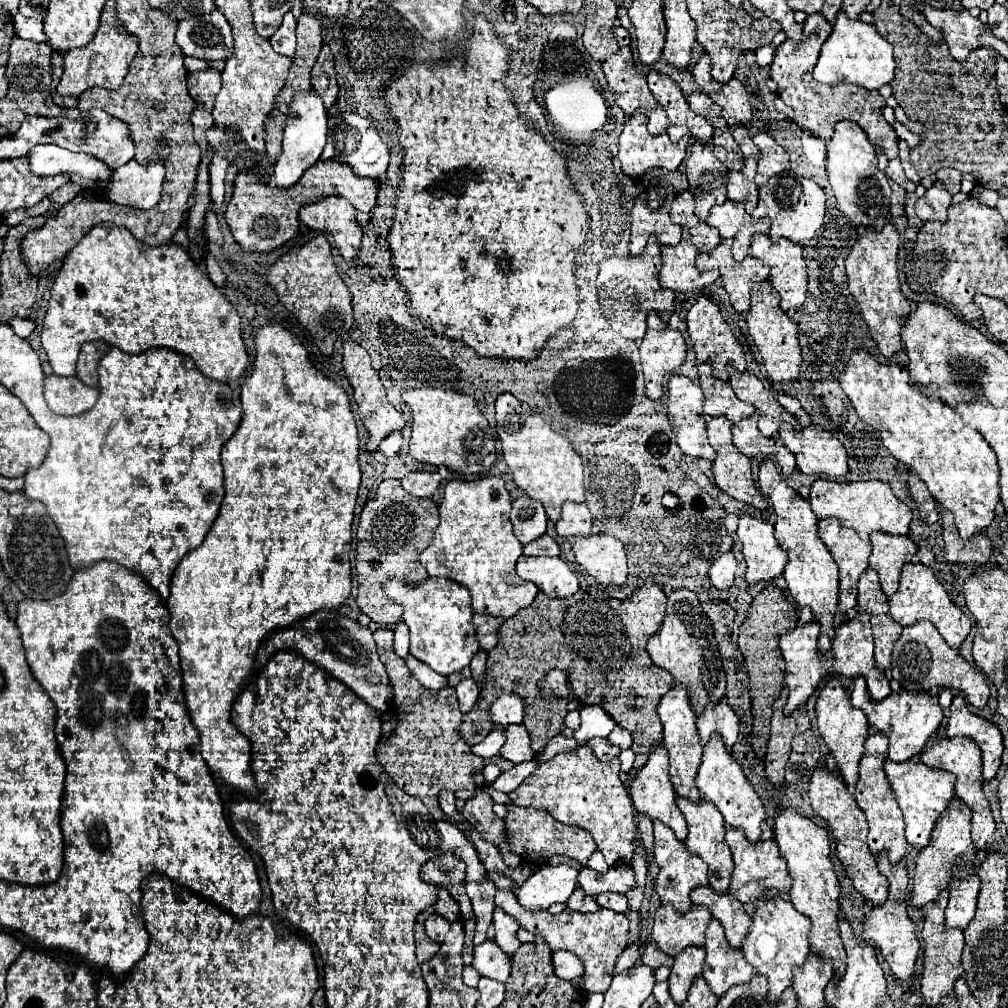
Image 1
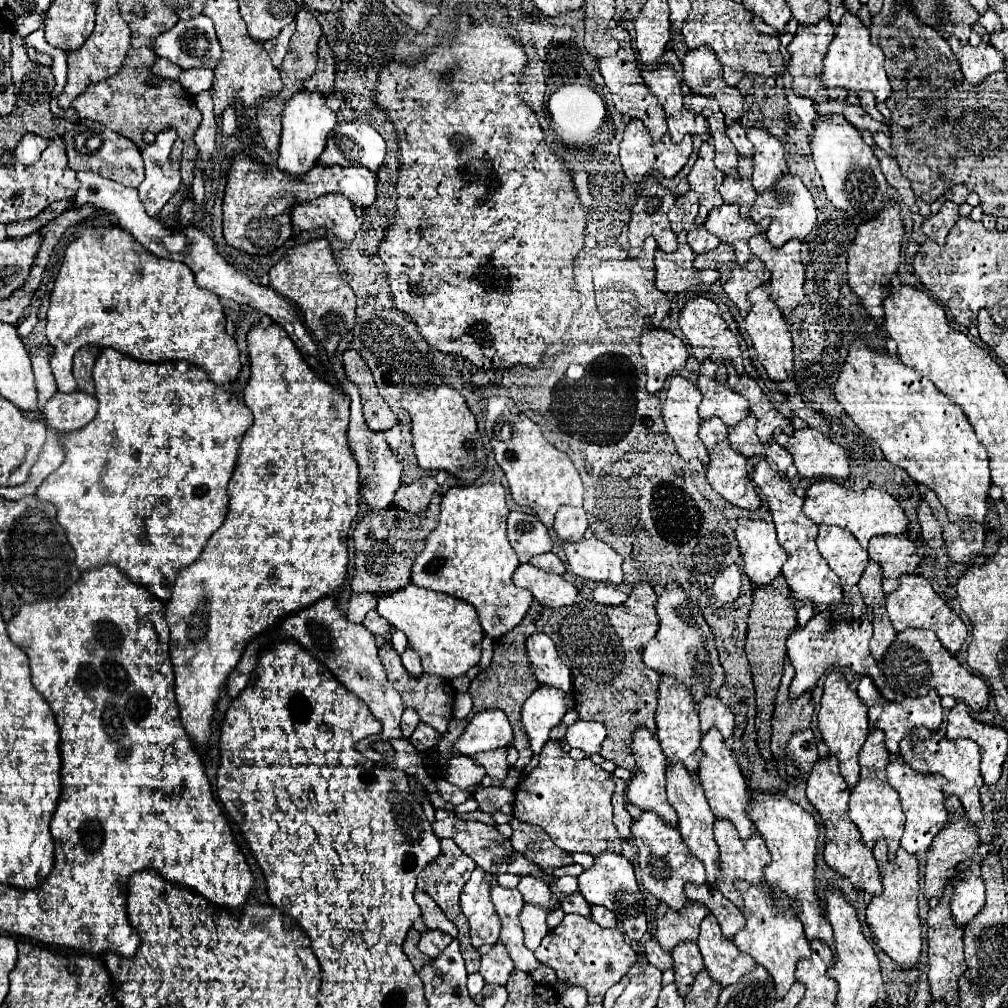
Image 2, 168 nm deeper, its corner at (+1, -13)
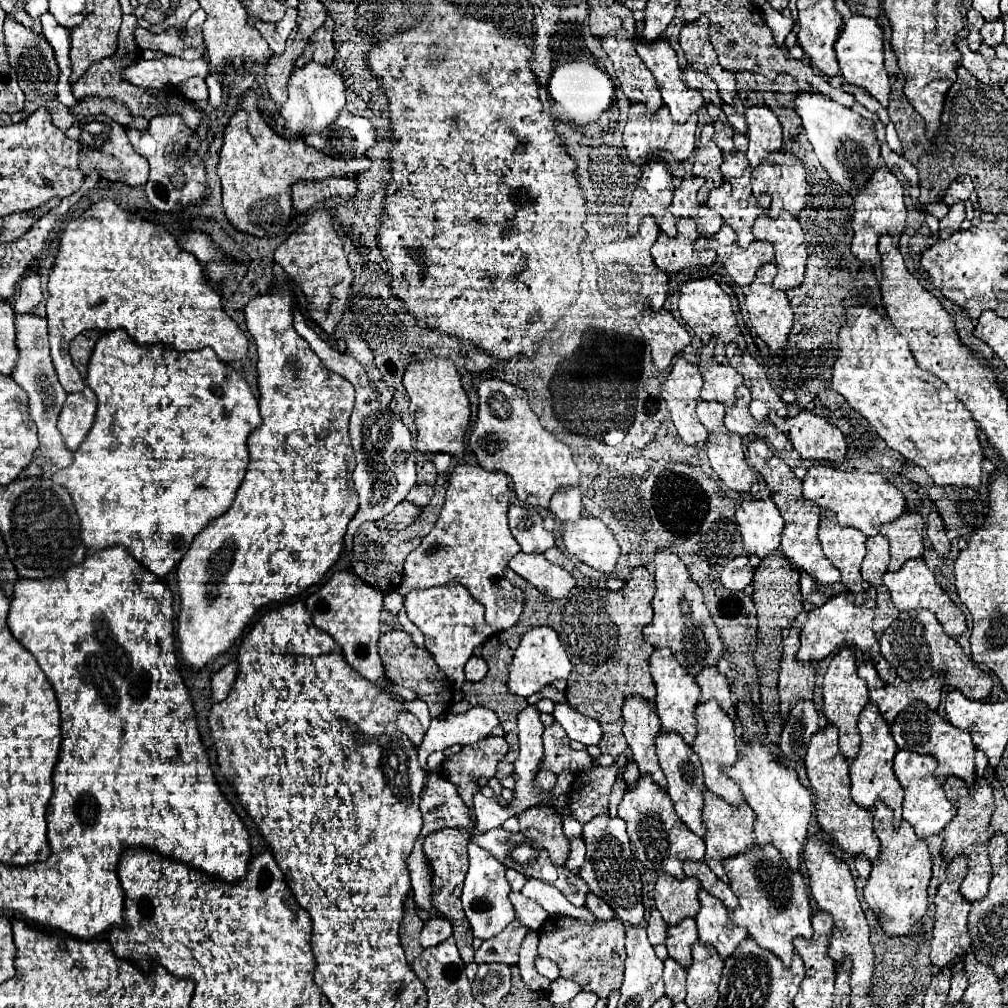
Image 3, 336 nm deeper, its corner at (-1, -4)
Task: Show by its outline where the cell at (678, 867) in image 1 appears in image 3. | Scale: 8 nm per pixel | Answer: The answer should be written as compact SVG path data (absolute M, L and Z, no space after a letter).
M640 775L632 789L626 789L622 803L618 805L618 817L626 821L626 831L630 841L634 843L636 857L642 861L644 867L660 873L666 871L676 879L684 879L682 861L704 859L704 839L694 835L676 815L670 797L658 783L650 779L650 775Z

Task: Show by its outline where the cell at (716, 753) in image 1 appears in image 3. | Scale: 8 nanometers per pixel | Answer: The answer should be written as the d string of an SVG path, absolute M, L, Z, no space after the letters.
M714 699L704 701L704 703L698 703L696 709L694 709L694 715L696 715L696 719L698 719L698 727L696 727L696 739L694 739L694 743L692 743L692 749L694 749L694 753L700 757L706 787L708 787L714 795L718 795L718 797L722 797L724 801L728 801L730 805L742 803L744 799L742 799L740 787L738 787L730 777L726 777L726 773L722 771L722 767L734 763L734 759L738 757L734 723L732 723L730 717L720 709L720 705L714 703Z

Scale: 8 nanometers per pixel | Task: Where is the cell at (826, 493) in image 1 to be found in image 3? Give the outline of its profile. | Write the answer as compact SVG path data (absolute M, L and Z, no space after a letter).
M812 465L804 477L804 497L820 505L822 509L832 509L840 525L860 529L866 537L878 535L884 523L894 521L904 513L902 491L898 491L880 473L838 471L828 465Z

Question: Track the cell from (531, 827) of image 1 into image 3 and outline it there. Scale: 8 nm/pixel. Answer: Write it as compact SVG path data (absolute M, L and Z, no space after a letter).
M550 805L534 807L518 815L520 831L542 843L550 859L558 865L564 865L570 855L570 841L562 833L562 817L556 815L556 809Z

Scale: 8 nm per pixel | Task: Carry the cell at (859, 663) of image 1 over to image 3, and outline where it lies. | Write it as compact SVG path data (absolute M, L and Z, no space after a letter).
M836 595L824 605L812 609L808 613L808 621L802 627L800 641L802 647L798 651L800 661L822 661L830 653L842 649L842 647L858 647L864 655L868 655L874 663L880 659L880 643L872 631L872 619L874 609L866 605L854 605L854 595Z

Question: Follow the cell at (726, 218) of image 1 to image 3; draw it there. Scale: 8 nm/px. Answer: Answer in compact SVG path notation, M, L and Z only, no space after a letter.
M722 183L714 187L708 195L708 207L718 211L724 223L728 223L738 233L738 245L748 247L754 241L752 225L754 221L766 213L770 205L770 195L750 197L750 199L734 199L730 183Z

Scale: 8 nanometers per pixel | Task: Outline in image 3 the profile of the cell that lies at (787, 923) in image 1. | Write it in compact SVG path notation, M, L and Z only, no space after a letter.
M754 845L746 853L722 859L722 865L730 879L730 889L738 897L738 907L730 911L730 919L746 927L760 947L774 951L782 963L790 965L794 953L792 939L798 935L808 939L812 935L812 911L804 875L800 871L792 871L780 857L780 851L772 845Z

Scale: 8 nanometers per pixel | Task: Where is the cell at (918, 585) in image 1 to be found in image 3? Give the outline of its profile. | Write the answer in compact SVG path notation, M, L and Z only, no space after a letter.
M918 557L918 559L910 559L906 561L898 571L894 573L886 573L884 575L884 585L888 587L890 595L892 595L892 601L896 605L898 611L912 611L912 609L930 609L932 613L938 615L938 621L940 625L944 627L944 631L956 639L960 637L964 631L966 631L966 619L964 619L964 613L960 611L960 607L944 593L944 589L936 583L932 571L926 567L926 563Z

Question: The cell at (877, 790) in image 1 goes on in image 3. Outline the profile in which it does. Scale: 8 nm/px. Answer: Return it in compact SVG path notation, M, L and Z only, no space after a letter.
M868 703L862 709L860 719L858 719L858 731L860 731L862 743L860 743L858 755L850 763L852 799L854 799L854 803L858 803L860 807L864 807L868 811L872 811L876 801L884 801L894 811L894 825L898 827L898 823L902 821L902 797L904 797L904 791L892 771L892 759L894 759L898 747L890 735L890 725L882 719L882 715L874 703Z

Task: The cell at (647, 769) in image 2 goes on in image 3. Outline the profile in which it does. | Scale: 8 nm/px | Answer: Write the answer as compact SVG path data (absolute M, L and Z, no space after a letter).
M628 695L622 705L622 719L622 731L640 773L648 773L660 787L666 789L666 777L658 765L658 757L654 751L654 741L660 731L660 719L654 703L642 699L640 695Z

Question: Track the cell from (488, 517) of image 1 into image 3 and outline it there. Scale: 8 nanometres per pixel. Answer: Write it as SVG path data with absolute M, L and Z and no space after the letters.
M468 463L458 465L450 475L446 503L434 529L404 563L404 577L398 593L404 597L410 591L444 585L448 581L462 583L470 595L484 605L486 623L494 631L506 631L516 625L524 607L524 595L504 577L508 561L520 551L518 541L508 529L508 499L510 491L506 473L486 471Z

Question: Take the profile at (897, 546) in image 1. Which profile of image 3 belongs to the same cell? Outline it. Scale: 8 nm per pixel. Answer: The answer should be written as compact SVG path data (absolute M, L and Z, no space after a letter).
M906 511L896 521L882 525L882 535L890 541L890 565L888 571L898 571L908 559L922 557L924 553L924 521L922 515Z

